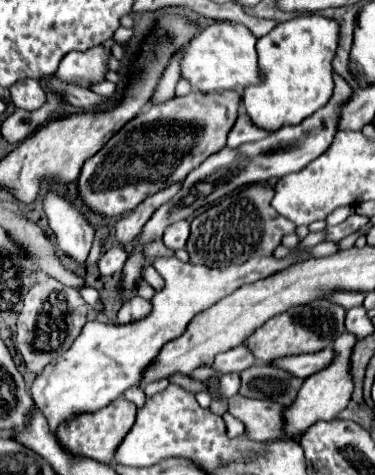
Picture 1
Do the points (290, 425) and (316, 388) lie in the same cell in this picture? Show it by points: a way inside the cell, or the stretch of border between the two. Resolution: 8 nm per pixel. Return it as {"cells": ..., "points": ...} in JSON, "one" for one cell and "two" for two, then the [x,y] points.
{"cells":"one","points":[[304,405]]}

